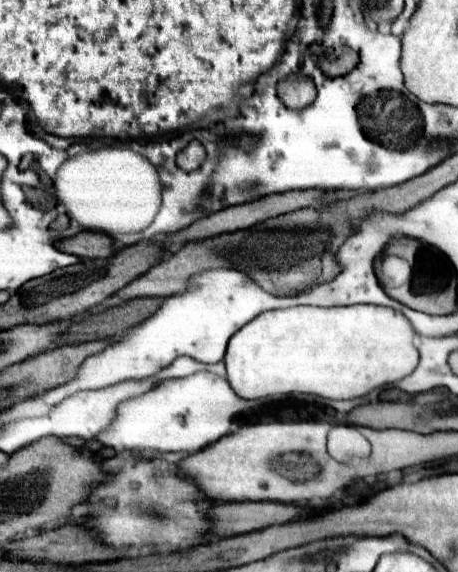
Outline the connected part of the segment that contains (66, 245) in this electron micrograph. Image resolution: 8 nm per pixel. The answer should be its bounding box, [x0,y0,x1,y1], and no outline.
[57,231,117,259]

